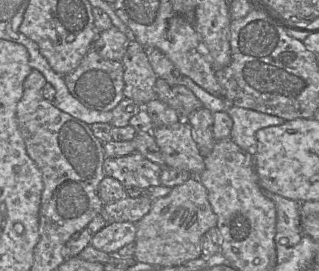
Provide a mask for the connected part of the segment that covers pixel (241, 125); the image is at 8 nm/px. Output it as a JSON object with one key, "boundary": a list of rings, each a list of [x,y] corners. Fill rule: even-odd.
{"boundary":[[[231,106],[227,113],[233,121],[230,139],[248,151],[254,151],[257,142],[255,134],[259,129],[278,126],[285,122],[283,118],[278,116],[237,106]]]}

